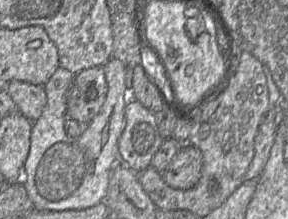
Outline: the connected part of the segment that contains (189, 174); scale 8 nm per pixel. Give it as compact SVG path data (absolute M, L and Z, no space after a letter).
M192 144L183 146L162 170L163 180L172 188L187 190L200 179L203 157L200 149Z

